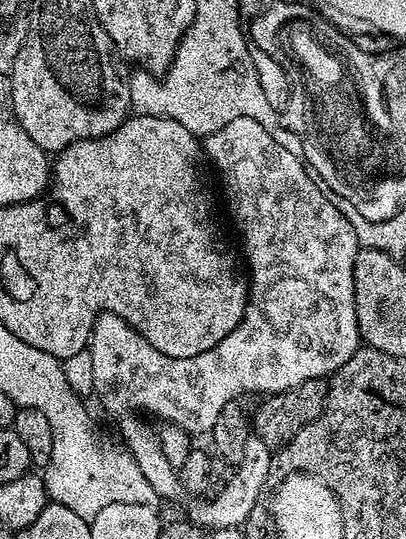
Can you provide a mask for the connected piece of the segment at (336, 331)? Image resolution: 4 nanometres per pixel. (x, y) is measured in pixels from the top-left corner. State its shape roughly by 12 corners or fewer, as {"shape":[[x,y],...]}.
{"shape":[[258,118],[202,149],[244,245],[198,356],[98,315],[92,386],[207,435],[360,349],[352,219]]}

